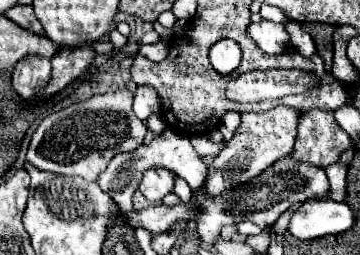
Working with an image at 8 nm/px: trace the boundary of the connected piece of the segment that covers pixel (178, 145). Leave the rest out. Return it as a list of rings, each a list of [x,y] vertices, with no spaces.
[[[167,128],[161,136],[157,136],[155,140],[151,140],[151,144],[141,144],[135,152],[121,152],[121,154],[115,154],[113,160],[109,162],[109,166],[97,176],[97,184],[103,188],[103,192],[107,192],[113,200],[117,200],[117,204],[125,210],[125,212],[131,212],[133,206],[131,206],[131,198],[133,198],[133,192],[137,190],[137,186],[141,184],[141,178],[143,178],[143,172],[149,170],[149,168],[167,168],[171,172],[175,172],[177,176],[181,176],[183,180],[187,180],[187,184],[191,188],[197,188],[205,182],[207,178],[207,166],[203,164],[201,156],[197,156],[189,136],[185,134],[179,134],[177,130],[173,128]]]

